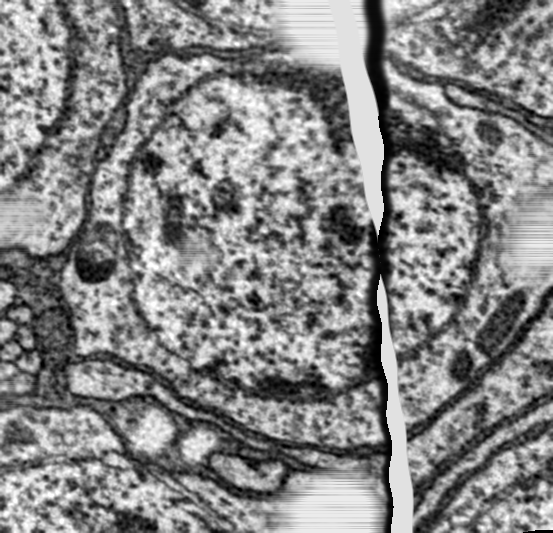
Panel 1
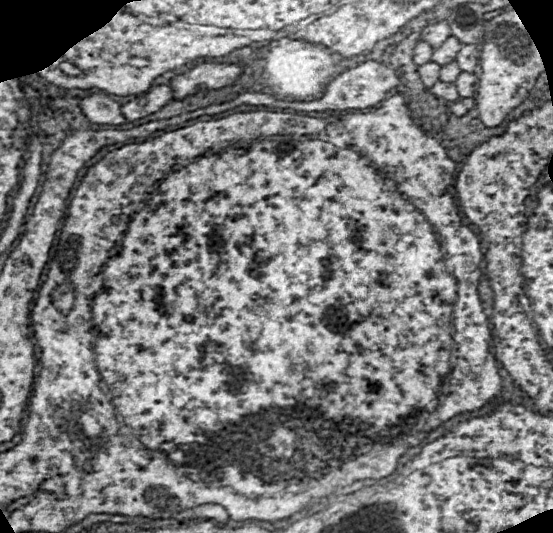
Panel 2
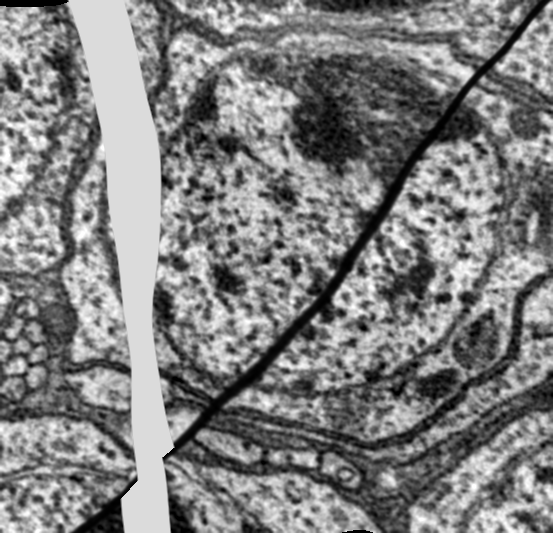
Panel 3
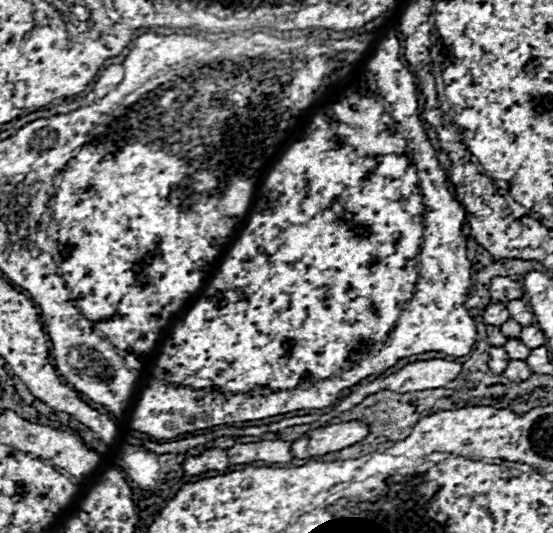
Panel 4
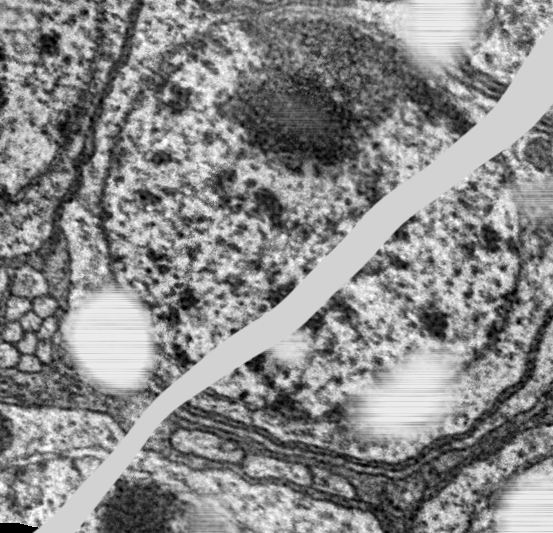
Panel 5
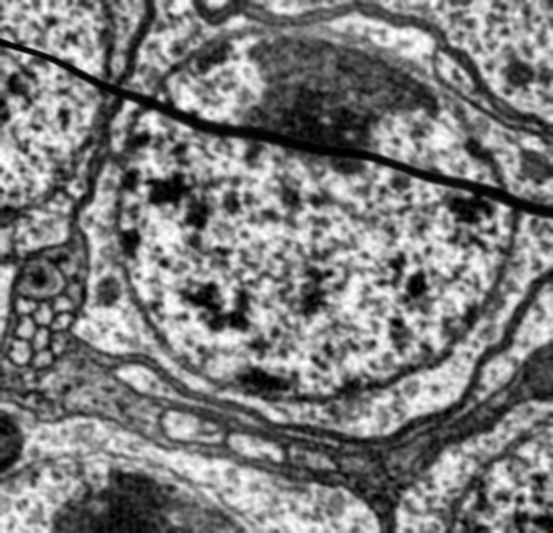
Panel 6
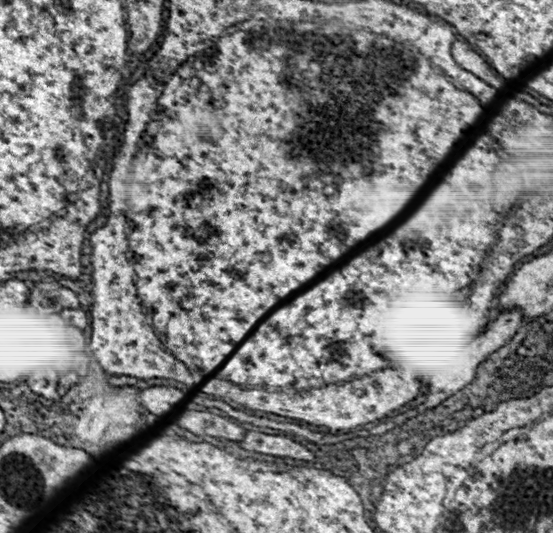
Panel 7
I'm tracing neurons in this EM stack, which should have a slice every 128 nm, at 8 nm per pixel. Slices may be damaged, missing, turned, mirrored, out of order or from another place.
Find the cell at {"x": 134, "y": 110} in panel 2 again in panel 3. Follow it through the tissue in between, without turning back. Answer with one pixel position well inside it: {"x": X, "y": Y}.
{"x": 299, "y": 457}

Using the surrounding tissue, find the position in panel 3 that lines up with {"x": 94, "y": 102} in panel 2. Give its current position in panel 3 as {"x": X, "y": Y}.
{"x": 351, "y": 492}

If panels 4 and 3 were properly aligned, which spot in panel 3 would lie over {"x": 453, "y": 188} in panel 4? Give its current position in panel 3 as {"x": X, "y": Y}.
{"x": 68, "y": 206}

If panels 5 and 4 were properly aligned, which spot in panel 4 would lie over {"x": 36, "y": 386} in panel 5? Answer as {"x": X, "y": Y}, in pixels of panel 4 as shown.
{"x": 504, "y": 389}

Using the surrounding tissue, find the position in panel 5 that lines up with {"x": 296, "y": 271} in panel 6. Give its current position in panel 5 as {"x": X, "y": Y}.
{"x": 283, "y": 271}

